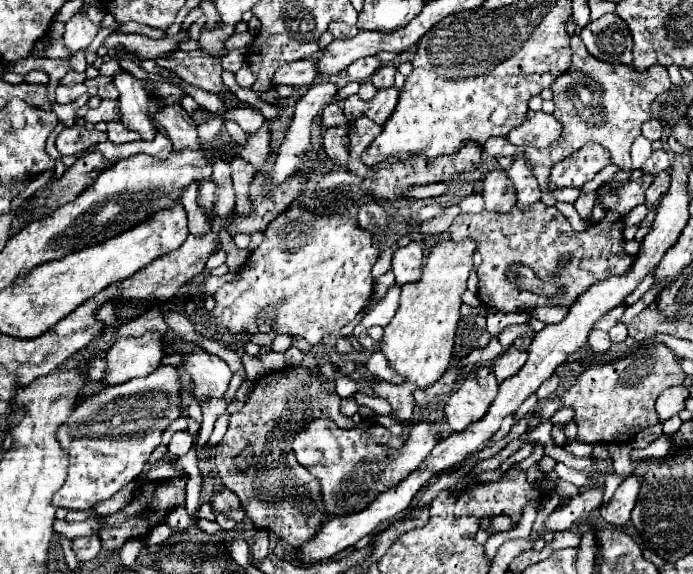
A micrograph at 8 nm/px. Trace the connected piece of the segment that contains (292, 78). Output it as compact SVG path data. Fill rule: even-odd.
M300 60L296 64L286 64L284 68L280 68L276 72L276 76L272 78L272 84L274 86L296 86L296 88L302 88L302 86L310 86L316 78L316 68L314 68L314 62L312 60Z

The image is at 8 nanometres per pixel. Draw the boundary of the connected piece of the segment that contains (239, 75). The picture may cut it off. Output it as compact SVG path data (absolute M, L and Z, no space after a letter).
M242 66L238 72L236 72L236 82L240 84L240 86L252 86L254 84L254 74L252 74L252 70L248 68L248 66Z

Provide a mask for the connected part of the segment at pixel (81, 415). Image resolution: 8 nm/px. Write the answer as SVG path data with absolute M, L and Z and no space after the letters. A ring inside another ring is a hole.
M160 366L150 376L106 386L98 394L84 398L68 416L70 424L60 426L56 432L62 450L68 454L68 478L54 494L52 504L68 510L90 510L98 502L112 498L128 482L136 480L150 454L162 444L162 432L182 416L180 390L182 384L178 380L178 370L174 366ZM90 416L120 416L120 434L104 438L72 438L70 428L76 424L100 428L100 422L94 422L96 418Z

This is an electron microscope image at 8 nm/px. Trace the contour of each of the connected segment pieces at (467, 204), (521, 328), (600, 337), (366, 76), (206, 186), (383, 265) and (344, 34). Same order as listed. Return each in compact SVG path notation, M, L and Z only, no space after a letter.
M474 192L474 194L466 196L466 198L462 198L458 206L462 208L462 212L480 212L480 210L484 210L482 192Z
M514 324L514 326L506 326L500 334L498 334L498 342L504 346L504 348L510 348L512 344L514 344L514 340L518 338L518 336L522 336L522 334L530 334L530 336L534 336L536 332L528 326L528 324Z
M592 330L588 338L588 346L594 352L606 352L606 332L604 330Z
M370 56L370 58L360 58L360 60L356 60L354 64L350 64L350 68L348 68L346 72L348 72L348 76L350 76L354 82L366 82L366 80L370 80L370 76L372 76L380 66L382 66L382 62L380 62L378 58L374 58L374 56Z
M212 180L200 184L200 190L198 190L198 202L200 202L200 206L206 208L210 220L214 218L214 216L212 216L212 204L214 204L214 200L216 200L216 194L214 194L214 192L216 192L216 184L214 184Z
M392 244L390 248L386 248L380 254L380 260L374 264L374 270L372 270L372 276L374 278L378 278L378 276L382 276L382 274L386 274L390 270L390 260L392 260L392 254L396 252L396 248L398 248L398 244Z
M332 22L328 30L332 32L334 38L352 38L352 36L358 34L358 28L356 26L348 26L344 22Z

